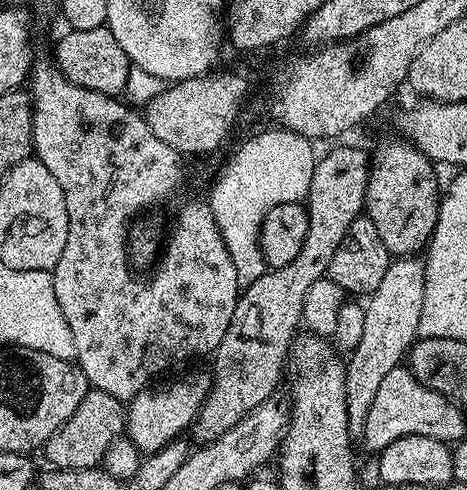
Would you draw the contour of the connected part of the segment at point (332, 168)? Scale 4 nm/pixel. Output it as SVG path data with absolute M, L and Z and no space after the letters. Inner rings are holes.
M336 147L317 158L306 196L306 241L302 241L298 257L294 257L290 265L265 270L258 281L241 290L234 317L230 317L230 325L216 346L210 366L212 389L200 406L194 424L194 432L201 444L212 443L222 437L222 433L230 433L246 413L277 394L280 373L286 369L286 358L294 341L292 330L302 323L306 289L310 289L314 281L327 276L330 261L338 245L342 245L346 229L350 229L358 216L365 214L369 170L369 152L359 151L356 147Z

